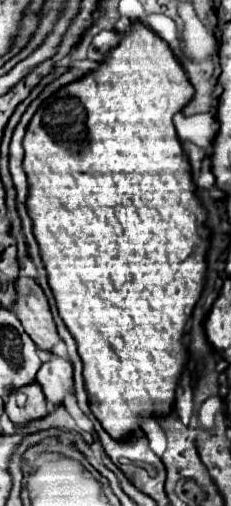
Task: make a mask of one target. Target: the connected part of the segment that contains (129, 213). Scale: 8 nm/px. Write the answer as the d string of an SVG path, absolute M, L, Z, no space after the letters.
M135 22L135 26L127 34L121 34L121 42L109 52L109 58L101 62L97 70L61 88L55 96L43 102L43 106L35 112L23 140L23 148L25 148L23 168L29 180L27 208L33 220L35 238L41 248L41 258L47 270L49 286L55 294L59 314L77 342L77 350L83 360L83 378L85 378L85 390L89 394L91 412L95 414L95 418L101 422L101 426L109 432L113 440L127 440L139 434L141 418L167 416L175 406L175 390L179 384L179 376L187 370L189 358L187 358L187 348L183 344L183 334L185 334L185 324L191 318L191 312L205 288L205 280L207 280L205 258L211 246L211 240L209 240L211 230L205 224L207 212L195 194L191 164L181 148L179 136L173 126L173 116L191 102L193 94L195 90L191 82L187 80L183 66L179 66L179 62L175 60L171 48L159 36L155 36L149 28Z

